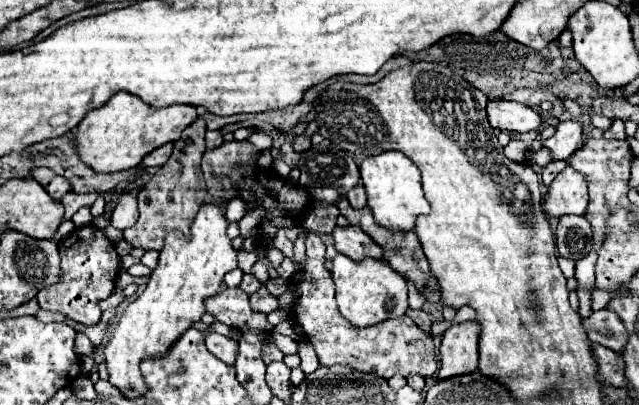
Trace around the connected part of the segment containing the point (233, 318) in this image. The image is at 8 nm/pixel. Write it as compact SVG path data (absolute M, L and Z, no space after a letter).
M225 288L223 292L207 298L205 308L215 316L217 322L227 326L239 328L241 322L249 322L253 330L265 330L267 334L273 332L273 326L267 322L265 314L251 310L249 294L245 294L241 288Z

